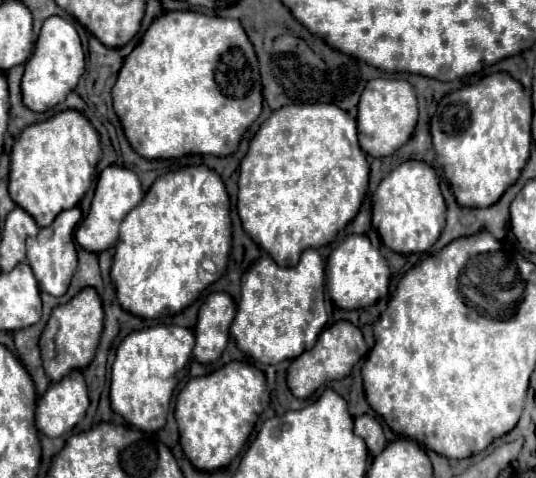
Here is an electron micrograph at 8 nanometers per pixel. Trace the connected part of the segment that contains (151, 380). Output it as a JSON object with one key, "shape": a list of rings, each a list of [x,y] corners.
{"shape":[[[156,325],[130,333],[116,351],[112,365],[110,405],[130,425],[154,433],[164,427],[172,393],[182,377],[188,375],[194,333],[178,325]]]}

